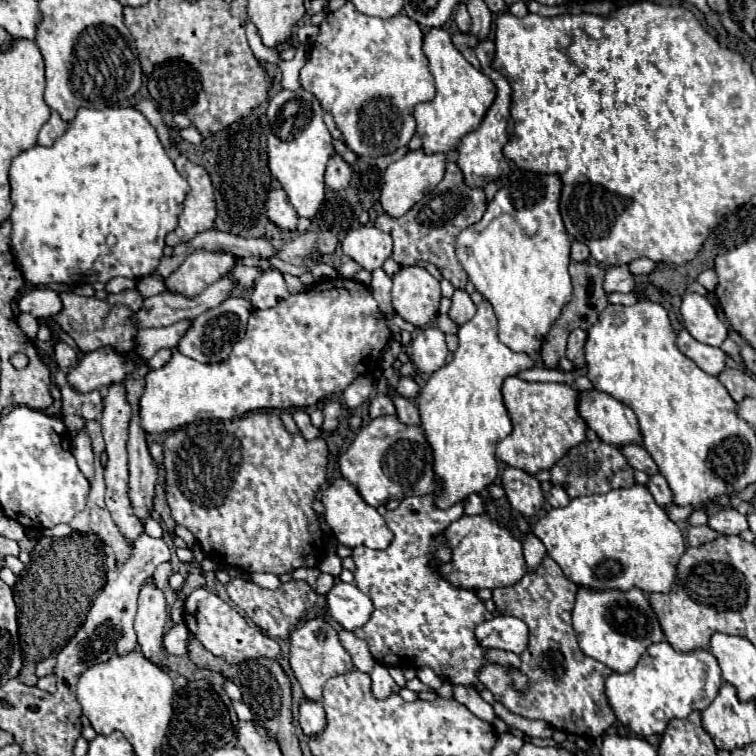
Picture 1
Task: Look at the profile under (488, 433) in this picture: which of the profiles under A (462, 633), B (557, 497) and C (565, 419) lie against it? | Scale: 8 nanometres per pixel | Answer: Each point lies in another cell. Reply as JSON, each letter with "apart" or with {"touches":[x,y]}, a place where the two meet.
{"A":{"touches":[445,508]},"B":"apart","C":{"touches":[508,414]}}

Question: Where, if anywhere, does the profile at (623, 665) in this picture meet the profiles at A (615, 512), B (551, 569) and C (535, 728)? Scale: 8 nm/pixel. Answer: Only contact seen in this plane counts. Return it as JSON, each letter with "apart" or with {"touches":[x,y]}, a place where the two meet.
{"A":{"touches":[614,588]},"B":{"touches":[576,637]},"C":"apart"}

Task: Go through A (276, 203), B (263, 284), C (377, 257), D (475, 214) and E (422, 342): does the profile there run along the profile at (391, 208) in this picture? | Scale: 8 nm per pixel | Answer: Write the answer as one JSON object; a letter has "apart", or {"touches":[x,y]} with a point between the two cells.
{"A":"apart","B":"apart","C":"apart","D":{"touches":[421,198]},"E":"apart"}

